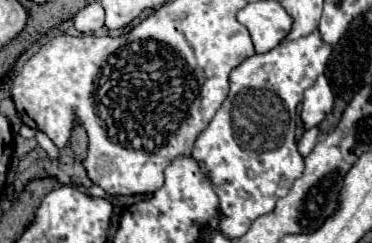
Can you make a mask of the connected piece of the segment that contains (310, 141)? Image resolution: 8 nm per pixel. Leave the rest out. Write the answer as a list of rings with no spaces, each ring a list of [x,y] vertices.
[[[313,127],[303,133],[297,144],[298,150],[303,157],[306,157],[315,147],[318,134],[319,129],[317,127]]]

